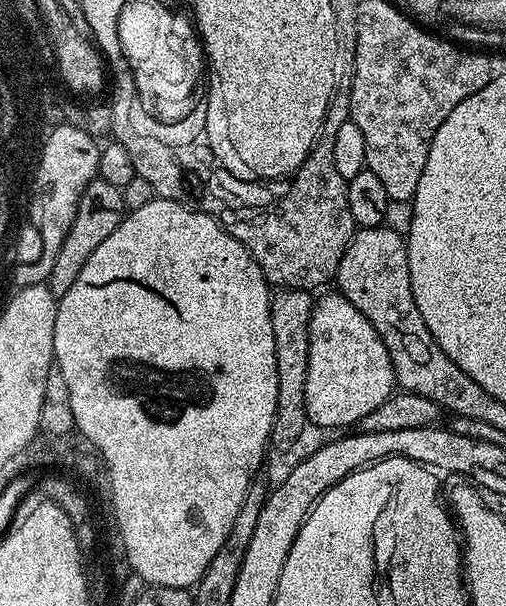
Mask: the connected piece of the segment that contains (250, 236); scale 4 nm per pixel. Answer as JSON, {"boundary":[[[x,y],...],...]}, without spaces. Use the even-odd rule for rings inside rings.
{"boundary":[[[347,82],[336,83],[315,148],[293,175],[281,180],[248,181],[219,168],[214,171],[213,180],[205,188],[204,198],[199,203],[200,211],[214,217],[231,236],[241,241],[261,267],[268,285],[316,290],[326,280],[334,281],[337,266],[357,231],[353,214],[349,214],[347,181],[337,174],[337,166],[333,166],[333,138],[337,138],[337,130],[341,130],[350,115],[351,85]]]}

